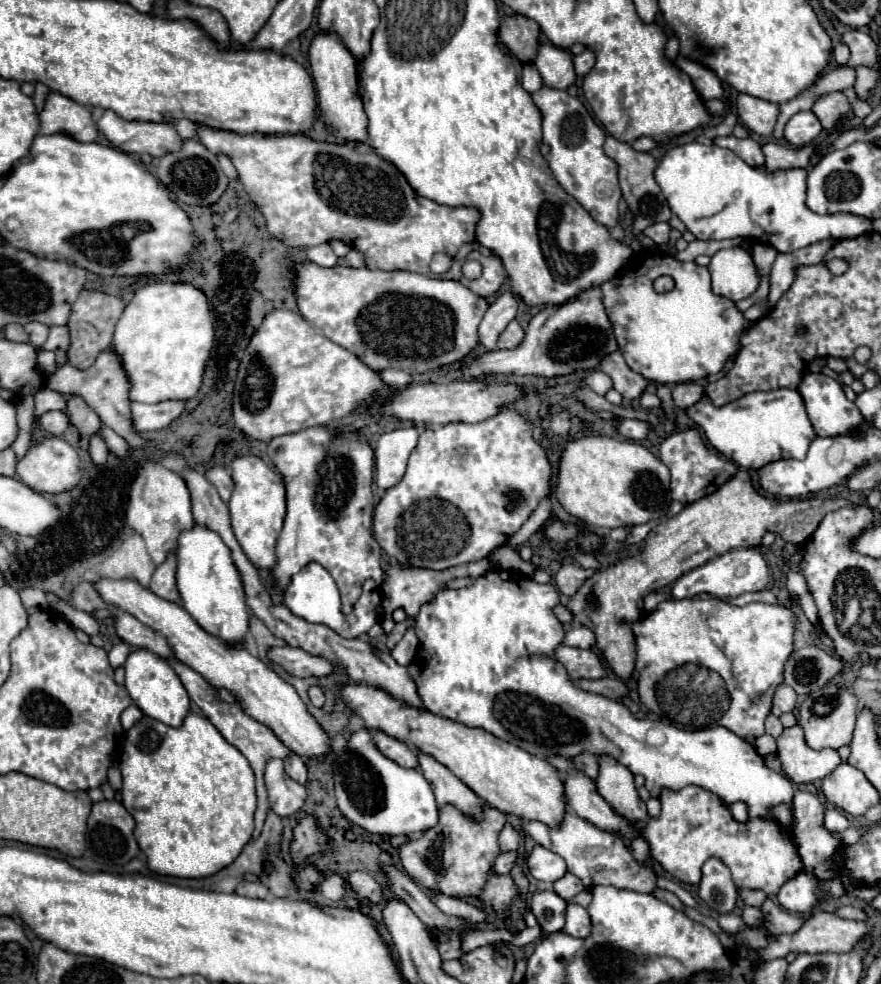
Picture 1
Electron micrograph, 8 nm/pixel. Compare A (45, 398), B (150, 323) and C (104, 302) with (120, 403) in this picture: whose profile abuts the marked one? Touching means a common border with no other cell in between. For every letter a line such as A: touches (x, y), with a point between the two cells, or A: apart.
A: touches (56, 391)
B: touches (124, 370)
C: touches (89, 366)

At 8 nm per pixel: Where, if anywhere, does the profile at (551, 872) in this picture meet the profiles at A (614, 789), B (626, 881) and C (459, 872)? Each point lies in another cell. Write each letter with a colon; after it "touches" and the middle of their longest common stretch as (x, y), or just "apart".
A: apart
B: touches (556, 854)
C: apart

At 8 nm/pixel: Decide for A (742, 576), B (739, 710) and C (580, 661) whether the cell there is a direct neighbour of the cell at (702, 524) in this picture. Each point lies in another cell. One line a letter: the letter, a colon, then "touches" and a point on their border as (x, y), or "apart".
A: touches (708, 561)
B: touches (635, 639)
C: touches (602, 659)

